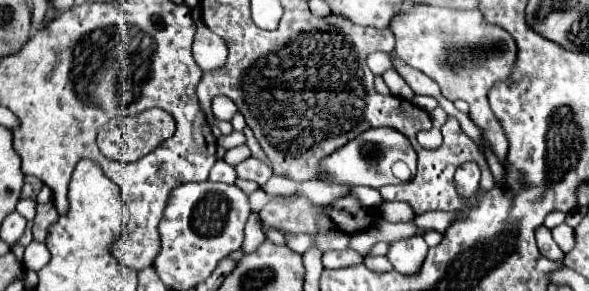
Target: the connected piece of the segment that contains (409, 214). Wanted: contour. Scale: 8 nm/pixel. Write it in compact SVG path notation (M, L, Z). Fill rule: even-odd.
M394 201L394 203L382 203L380 205L380 213L384 215L386 221L390 223L402 223L402 221L414 221L416 213L414 209L404 203L404 201Z

